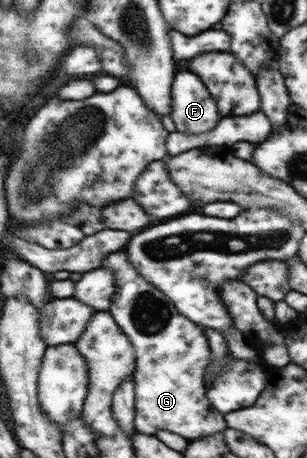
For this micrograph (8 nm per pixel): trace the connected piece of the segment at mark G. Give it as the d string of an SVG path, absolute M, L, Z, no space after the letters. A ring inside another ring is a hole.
M112 253L104 259L102 267L114 269L116 293L112 295L109 310L115 322L123 330L134 346L136 367L133 373L135 391L135 433L155 435L158 431L168 431L184 437L188 441L224 433L224 414L212 407L206 396L204 377L211 362L211 349L203 327L180 314L168 295L144 278L140 271L132 267L126 253Z

